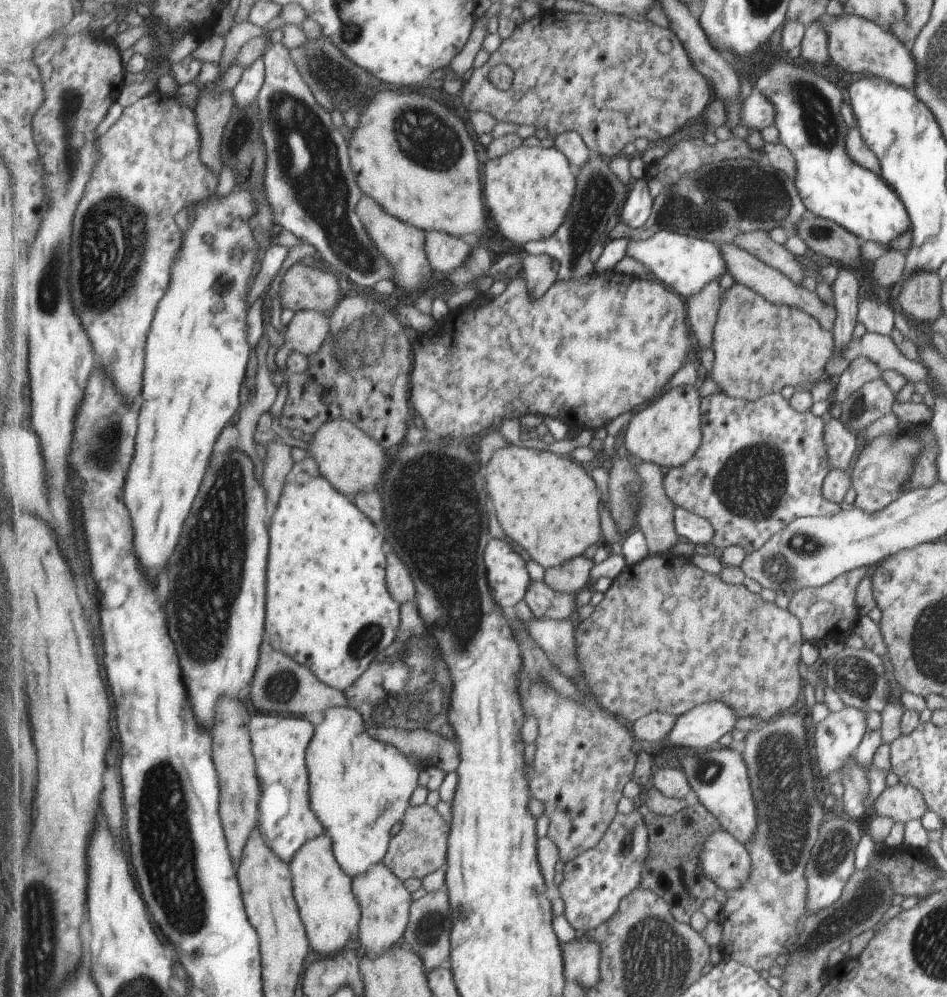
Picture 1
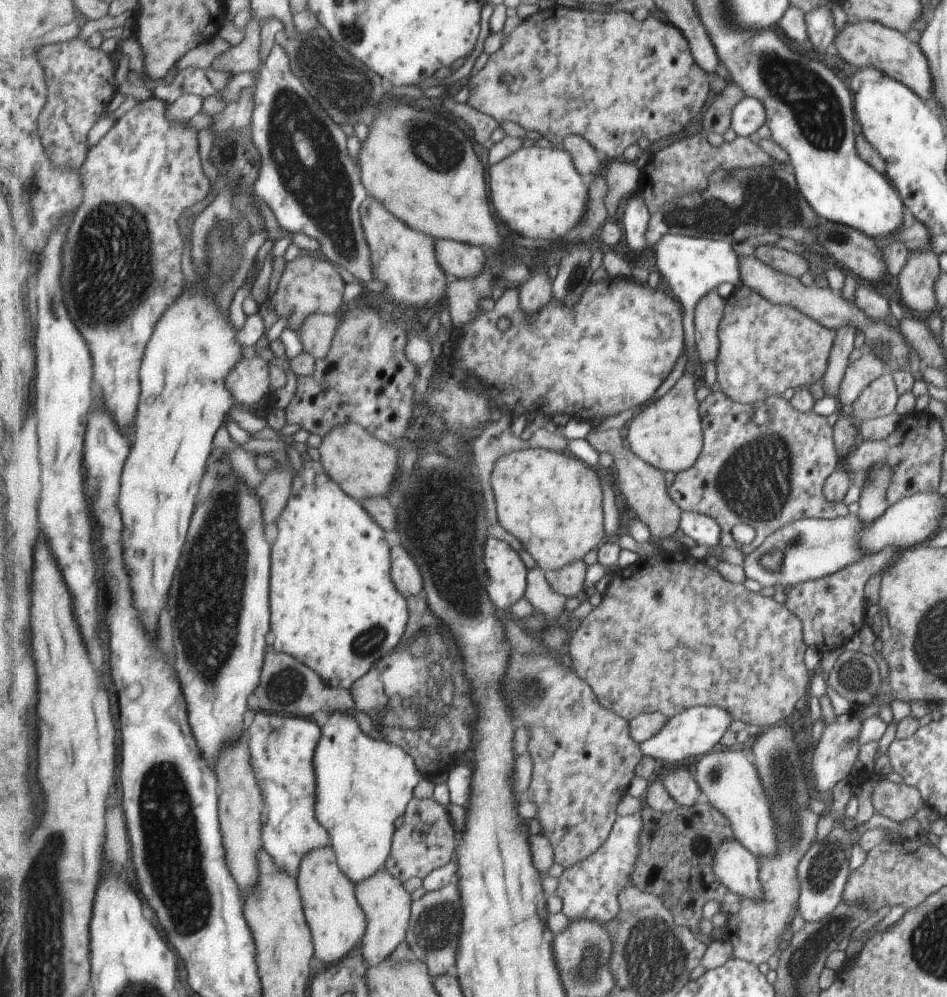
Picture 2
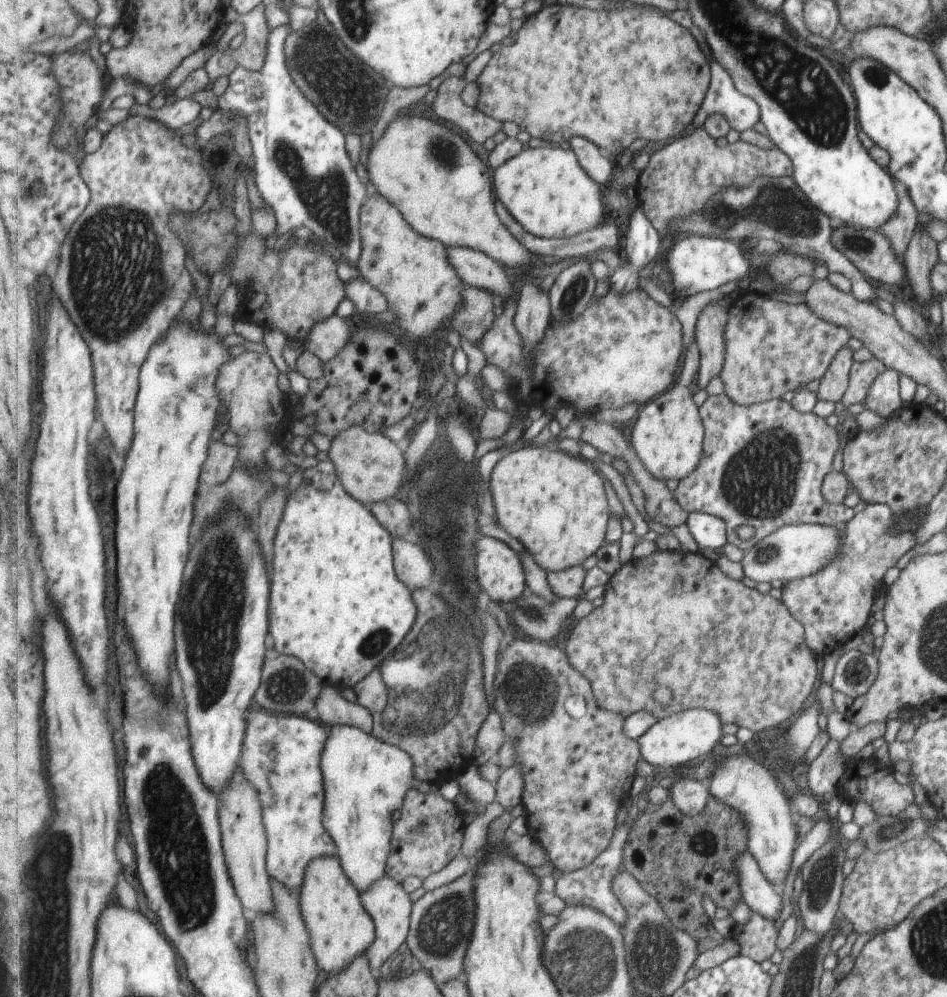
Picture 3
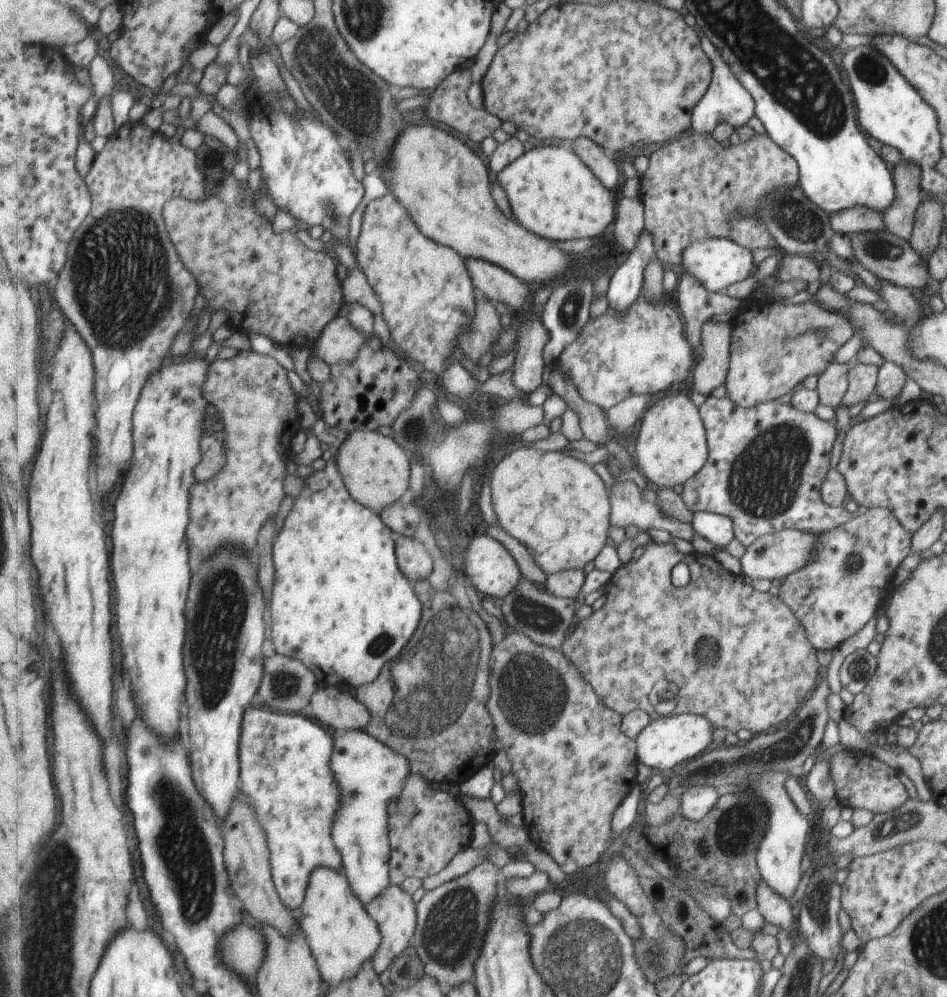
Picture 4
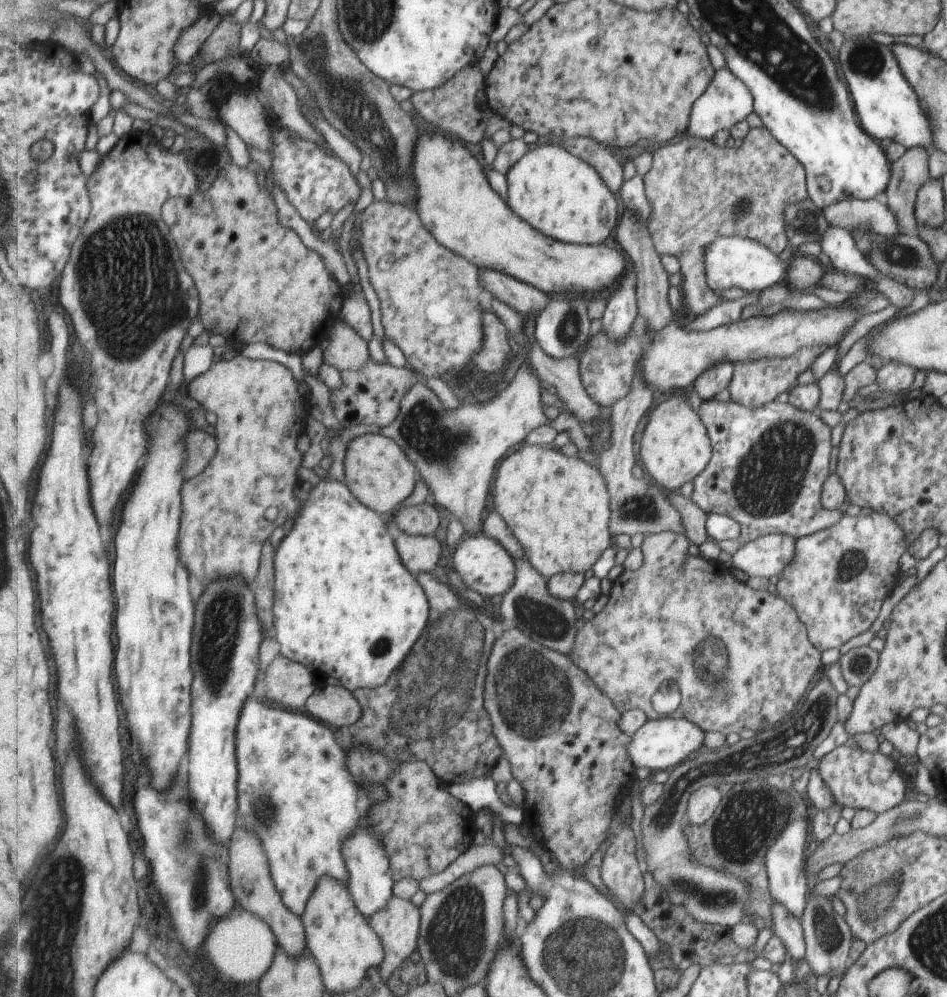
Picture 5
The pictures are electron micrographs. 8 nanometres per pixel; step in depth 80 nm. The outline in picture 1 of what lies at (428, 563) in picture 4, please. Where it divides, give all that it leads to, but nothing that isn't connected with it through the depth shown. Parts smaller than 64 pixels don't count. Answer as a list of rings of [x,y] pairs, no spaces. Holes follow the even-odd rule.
[[[393,552],[388,554],[388,589],[394,599],[403,606],[405,603],[416,600],[415,584],[407,570],[407,566],[401,562],[401,558]]]

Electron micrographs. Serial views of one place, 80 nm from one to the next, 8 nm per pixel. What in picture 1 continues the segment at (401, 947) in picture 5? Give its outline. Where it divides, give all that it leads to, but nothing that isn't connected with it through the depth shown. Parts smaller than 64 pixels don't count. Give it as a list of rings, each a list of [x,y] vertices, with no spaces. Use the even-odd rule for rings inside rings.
[[[384,861],[378,862],[366,873],[354,876],[352,883],[362,910],[360,929],[357,932],[361,951],[373,958],[380,957],[390,946],[397,944],[404,937],[410,924],[413,896]]]

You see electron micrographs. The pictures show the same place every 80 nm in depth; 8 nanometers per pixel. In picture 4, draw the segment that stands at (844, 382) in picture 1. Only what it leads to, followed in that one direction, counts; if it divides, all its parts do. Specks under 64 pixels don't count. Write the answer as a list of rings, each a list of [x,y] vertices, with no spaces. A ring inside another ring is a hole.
[[[853,363],[847,372],[847,389],[841,405],[853,410],[853,404],[863,405],[875,386],[877,366]]]

